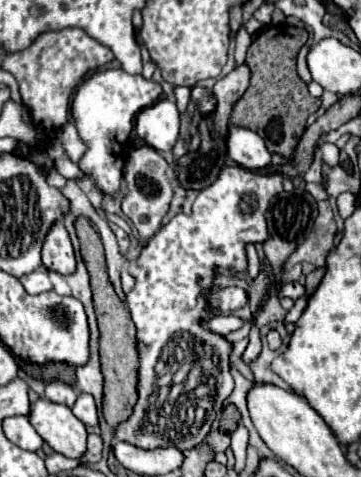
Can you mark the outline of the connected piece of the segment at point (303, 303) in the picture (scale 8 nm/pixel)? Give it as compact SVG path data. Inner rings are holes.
M300 297L294 303L294 306L289 310L285 316L285 321L296 323L299 317L302 315L303 311L307 306L307 297Z

